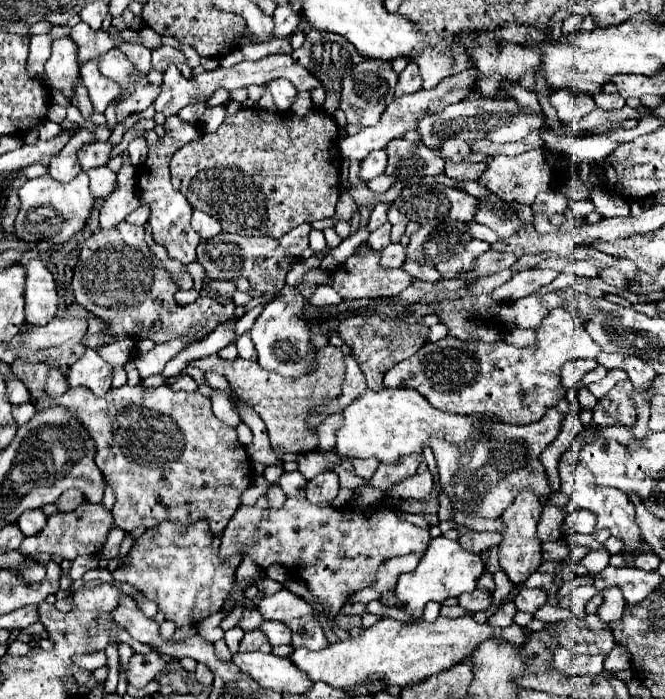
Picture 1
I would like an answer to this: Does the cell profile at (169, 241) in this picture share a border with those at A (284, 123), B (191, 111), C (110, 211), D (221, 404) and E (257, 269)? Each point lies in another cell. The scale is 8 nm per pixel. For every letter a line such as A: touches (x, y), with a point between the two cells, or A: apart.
A: touches (170, 172)
B: touches (185, 121)
C: touches (136, 181)
D: apart
E: touches (196, 250)

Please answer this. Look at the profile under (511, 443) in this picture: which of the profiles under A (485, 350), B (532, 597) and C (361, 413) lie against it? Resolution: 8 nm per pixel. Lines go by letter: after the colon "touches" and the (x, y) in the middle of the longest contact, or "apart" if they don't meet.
A: touches (522, 424)
B: apart
C: touches (457, 443)

